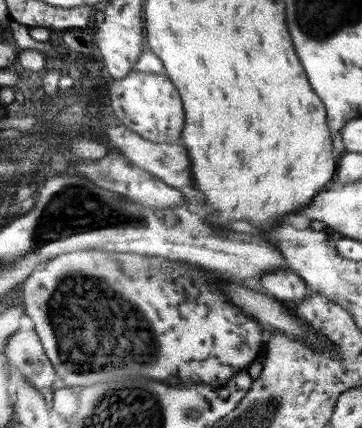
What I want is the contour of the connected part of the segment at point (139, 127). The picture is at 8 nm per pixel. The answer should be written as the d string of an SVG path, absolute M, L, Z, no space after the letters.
M131 70L125 77L111 84L113 115L125 128L151 142L177 142L181 136L185 113L175 85L165 74L149 74Z

